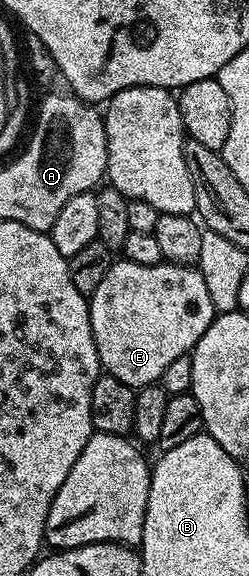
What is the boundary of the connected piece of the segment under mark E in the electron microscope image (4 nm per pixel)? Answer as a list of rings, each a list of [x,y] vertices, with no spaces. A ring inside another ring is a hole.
[[[167,261],[158,265],[113,262],[102,285],[94,289],[88,312],[101,368],[133,389],[163,380],[167,367],[191,352],[218,314],[200,270]]]

